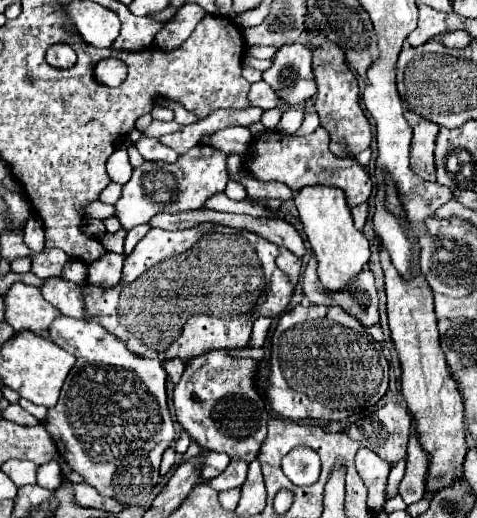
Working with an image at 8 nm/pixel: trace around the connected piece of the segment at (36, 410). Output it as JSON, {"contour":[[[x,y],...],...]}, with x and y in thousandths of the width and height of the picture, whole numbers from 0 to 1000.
{"contour":[[[44,768],[40,772],[40,780],[44,782],[44,786],[48,790],[59,793],[59,797],[63,797],[63,801],[71,801],[71,805],[75,805],[75,809],[80,809],[80,813],[88,813],[88,809],[92,809],[92,805],[96,805],[101,790],[92,784],[71,782],[71,778],[67,778],[50,768]]]}

